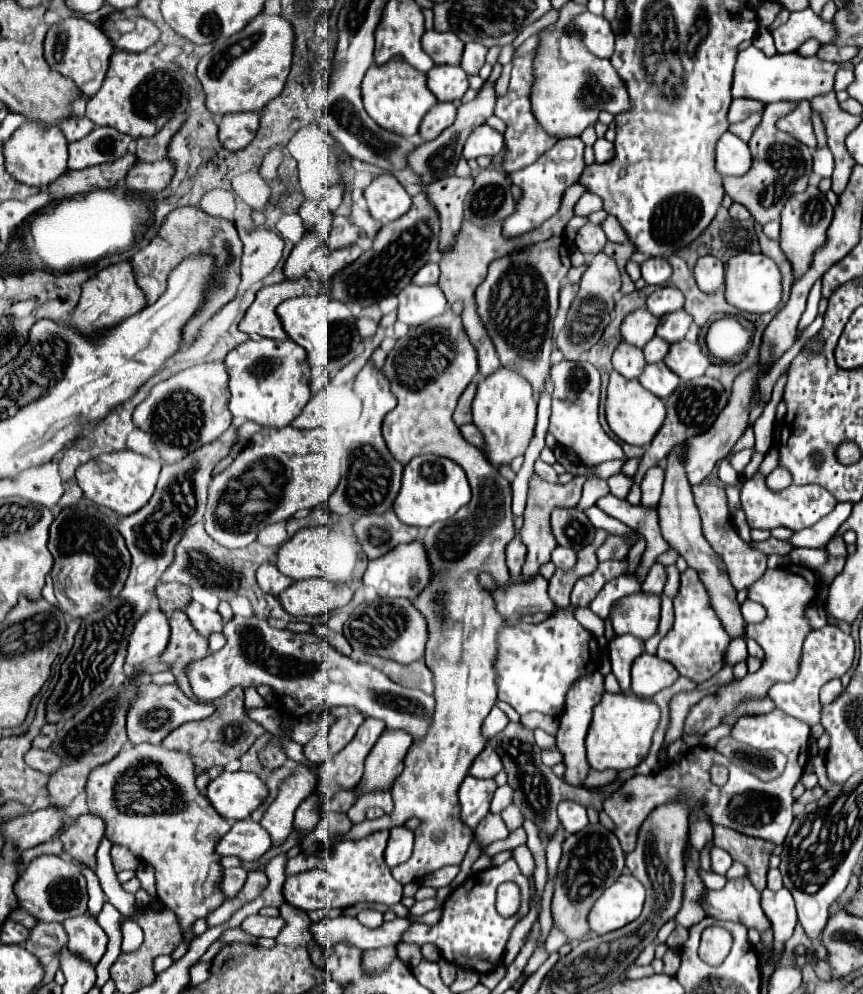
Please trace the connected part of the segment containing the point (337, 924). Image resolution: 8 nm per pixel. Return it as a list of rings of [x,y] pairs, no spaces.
[[[324,917],[320,923],[314,923],[310,931],[322,947],[328,947],[328,951],[344,939],[362,949],[376,949],[384,943],[384,923],[378,929],[366,929],[356,917]]]

